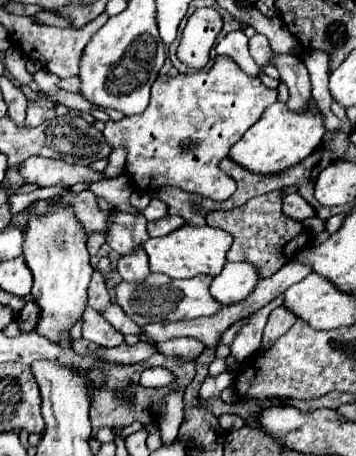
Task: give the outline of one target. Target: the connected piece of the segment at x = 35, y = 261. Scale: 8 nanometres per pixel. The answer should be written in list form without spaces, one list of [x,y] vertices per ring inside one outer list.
[[[54,199],[44,215],[30,211],[28,231],[24,235],[24,261],[34,275],[32,295],[40,307],[40,319],[36,331],[50,341],[58,343],[62,349],[70,347],[70,327],[84,313],[86,289],[92,277],[90,255],[86,249],[86,231],[74,215],[72,205]]]

